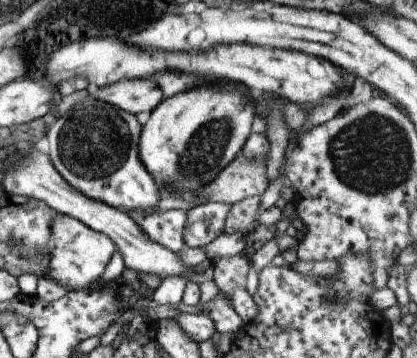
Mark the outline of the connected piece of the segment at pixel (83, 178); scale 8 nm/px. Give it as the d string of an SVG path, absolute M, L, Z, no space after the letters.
M92 99L86 103L96 103L96 107L72 107L60 116L47 133L49 143L49 158L56 171L76 191L80 191L96 201L102 201L110 207L122 210L127 214L132 211L142 211L144 216L158 212L158 202L162 196L158 193L159 184L153 175L144 167L140 159L140 134L142 126L134 114L128 113L100 99Z

